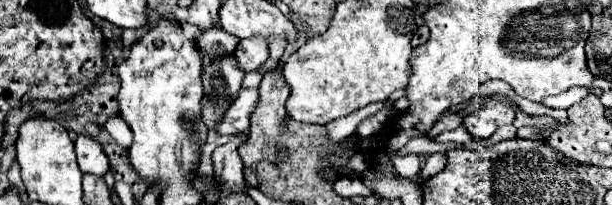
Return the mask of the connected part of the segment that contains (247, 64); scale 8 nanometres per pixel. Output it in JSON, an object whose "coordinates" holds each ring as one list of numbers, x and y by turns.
{"coordinates":[[241,39,235,49,237,67,241,71,255,71,261,63,265,63,269,57,269,49,261,39]]}

